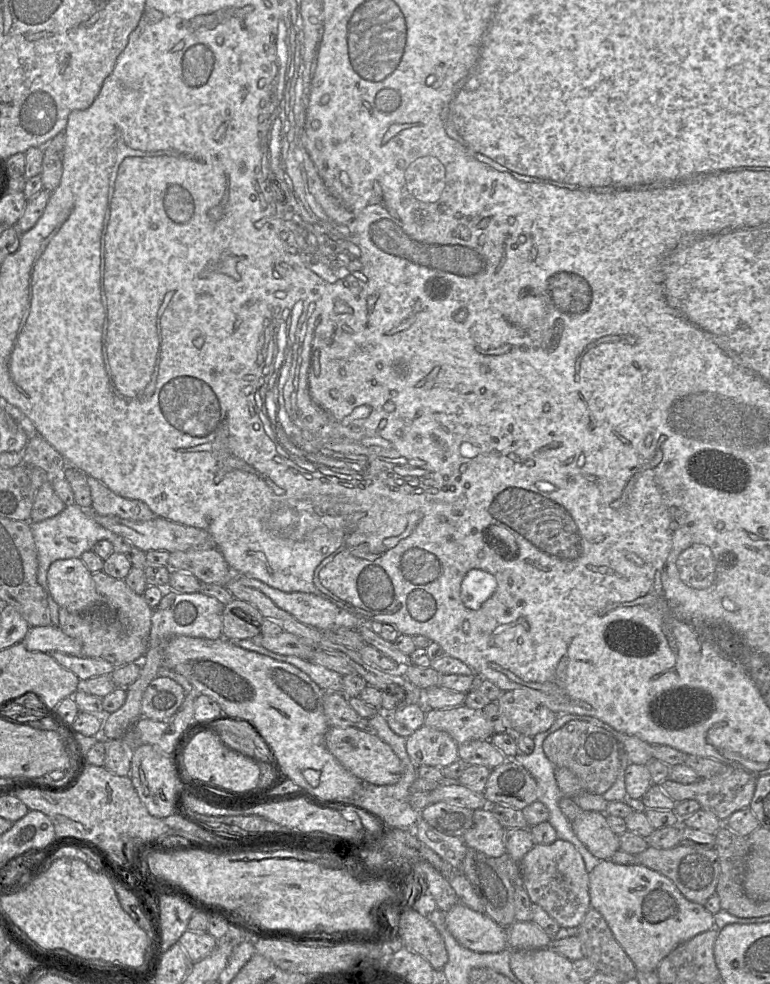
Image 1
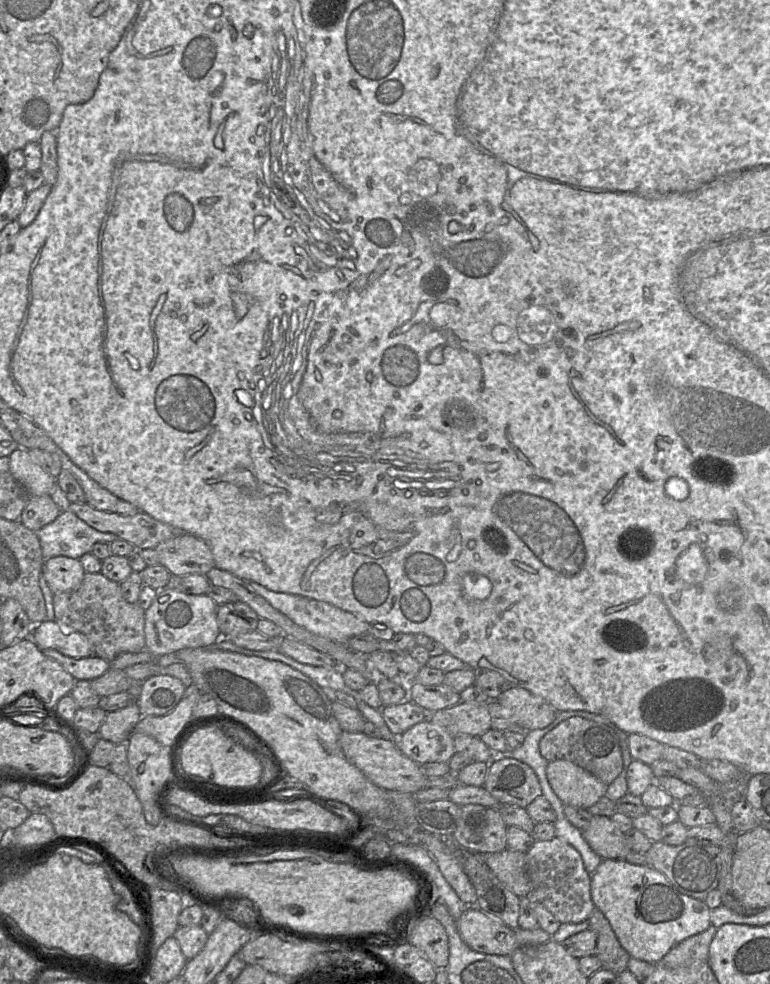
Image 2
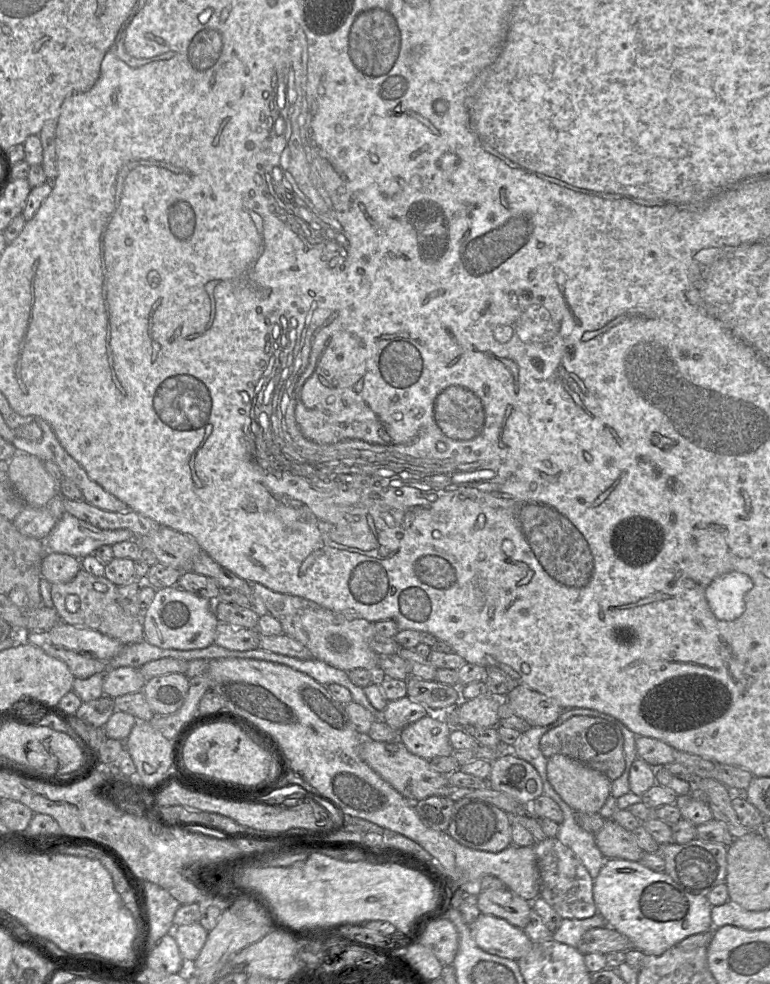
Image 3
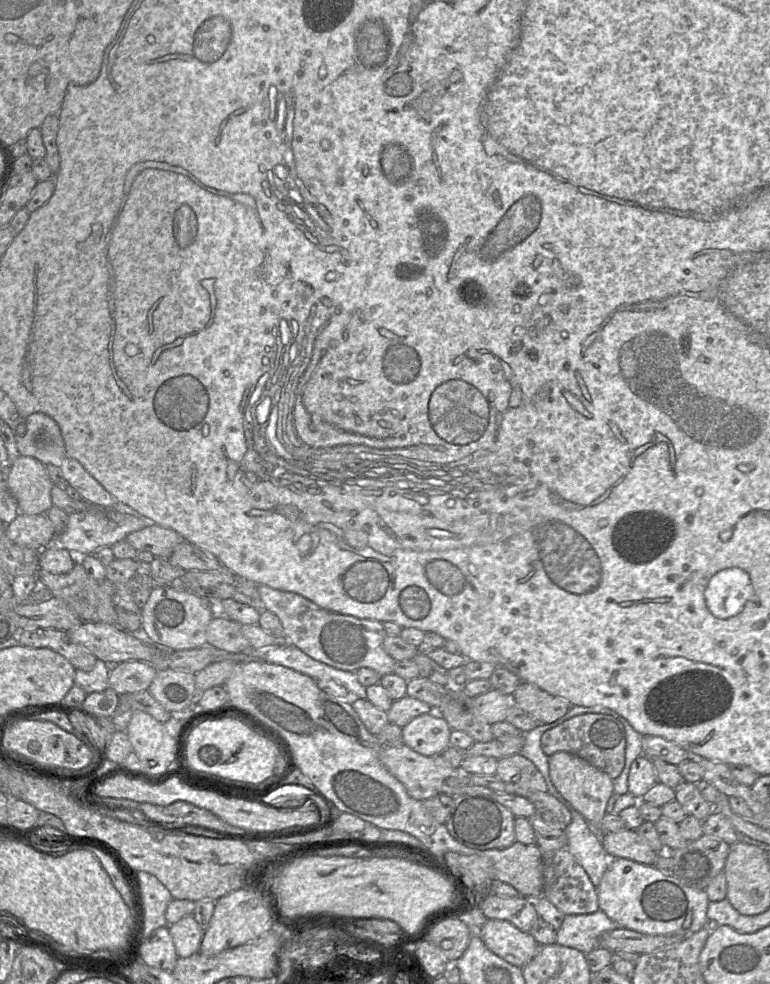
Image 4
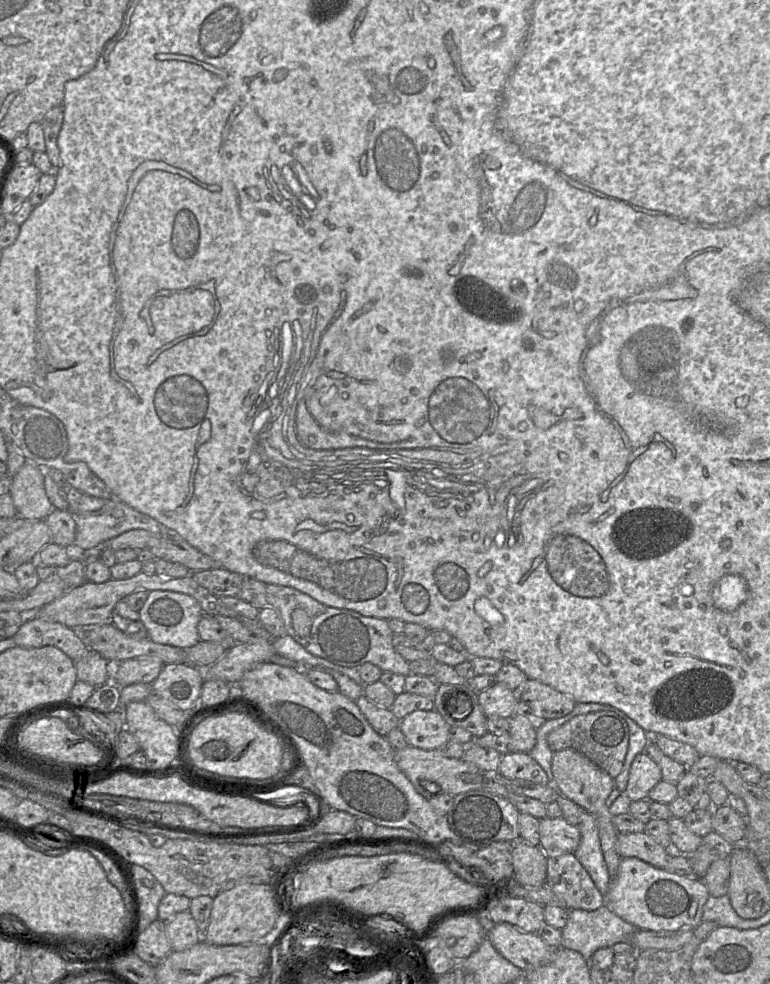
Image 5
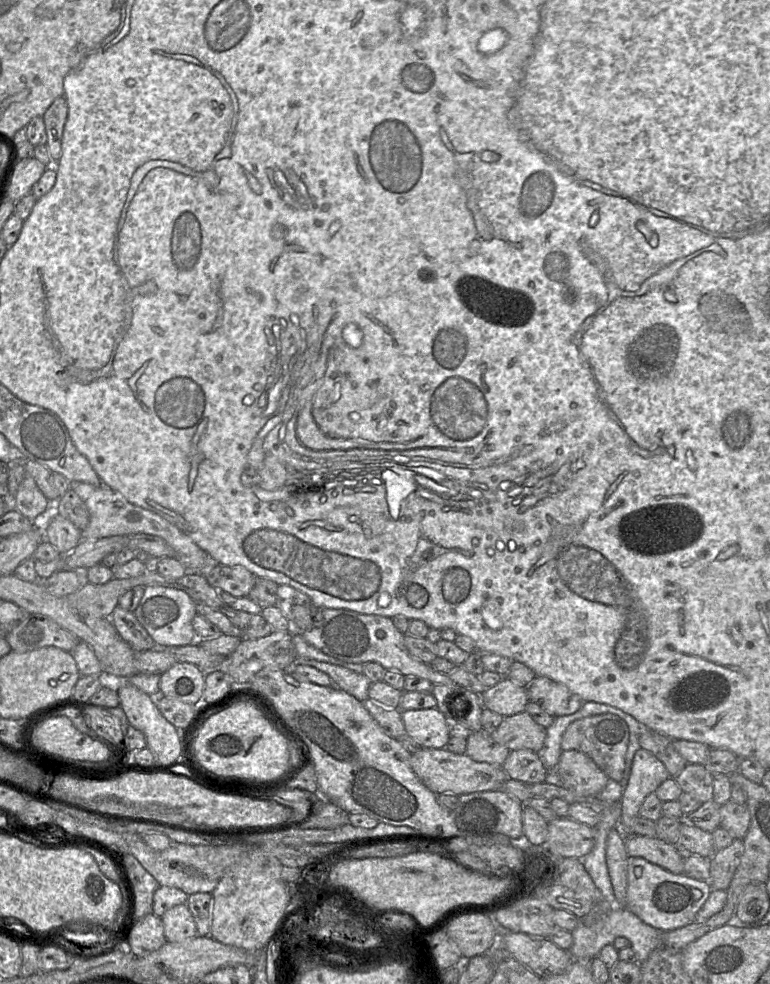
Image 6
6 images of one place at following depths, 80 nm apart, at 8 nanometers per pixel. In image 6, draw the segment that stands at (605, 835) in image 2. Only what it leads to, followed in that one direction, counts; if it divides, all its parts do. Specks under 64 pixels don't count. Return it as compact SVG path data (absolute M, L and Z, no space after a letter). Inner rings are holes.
M625 835L629 857L641 857L674 874L684 874L684 852L657 837Z

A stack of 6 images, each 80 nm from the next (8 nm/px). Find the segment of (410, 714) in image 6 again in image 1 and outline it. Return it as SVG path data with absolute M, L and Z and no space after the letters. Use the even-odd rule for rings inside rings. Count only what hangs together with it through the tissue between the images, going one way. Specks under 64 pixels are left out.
M427 725L406 738L406 750L417 767L444 768L459 759L457 742L448 733Z

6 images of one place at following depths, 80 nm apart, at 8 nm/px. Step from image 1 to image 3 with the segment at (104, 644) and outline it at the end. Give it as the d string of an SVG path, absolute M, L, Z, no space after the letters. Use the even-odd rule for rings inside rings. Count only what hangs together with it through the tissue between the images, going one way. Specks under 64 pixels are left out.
M81 568L71 581L51 584L51 597L60 620L66 624L98 631L123 645L145 640L141 619L124 612L117 602L117 586L105 576L94 576Z

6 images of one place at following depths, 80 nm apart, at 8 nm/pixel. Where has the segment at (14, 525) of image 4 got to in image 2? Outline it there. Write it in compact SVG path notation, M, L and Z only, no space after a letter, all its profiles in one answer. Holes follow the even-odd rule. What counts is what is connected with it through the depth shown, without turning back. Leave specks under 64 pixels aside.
M51 495L31 497L22 511L19 521L28 529L37 532L45 525L53 522L61 510L55 504Z

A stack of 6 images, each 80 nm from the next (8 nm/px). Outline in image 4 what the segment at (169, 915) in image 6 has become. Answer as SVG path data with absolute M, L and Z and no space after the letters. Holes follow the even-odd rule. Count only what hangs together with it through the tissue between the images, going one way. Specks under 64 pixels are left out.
M187 915L178 922L169 925L179 958L189 957L200 951L204 932L193 915Z

